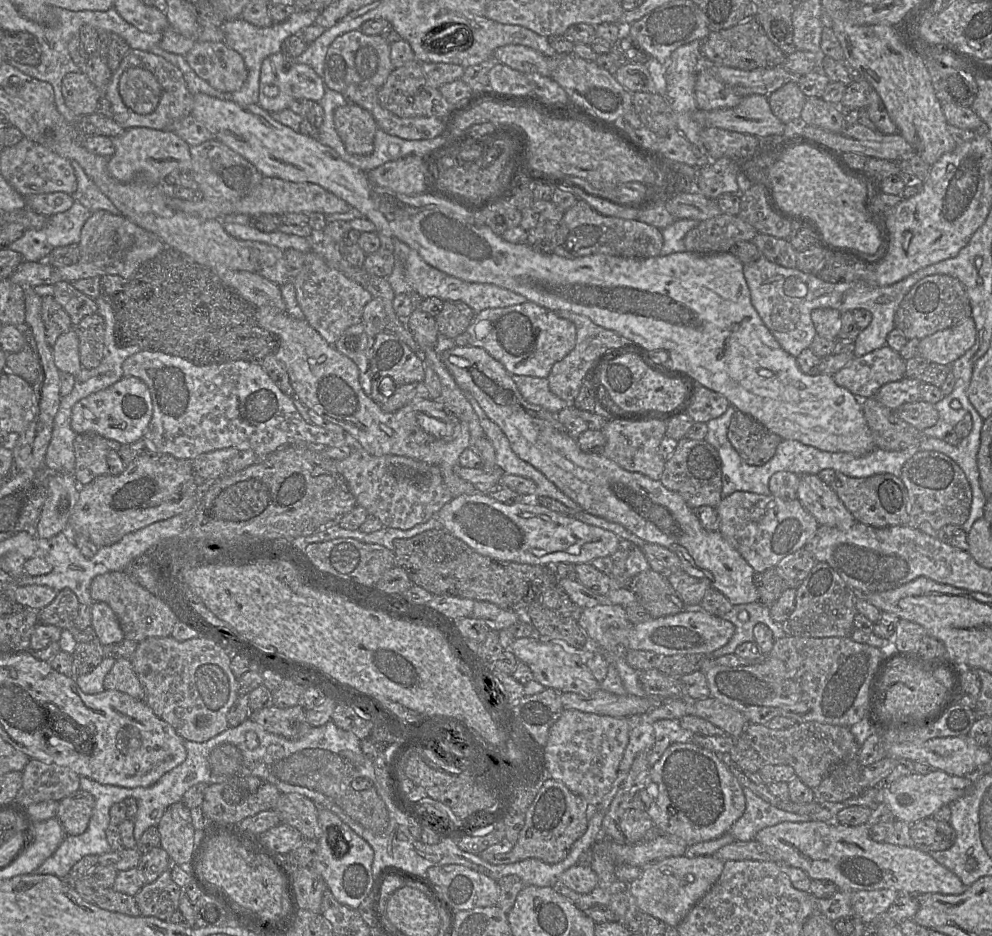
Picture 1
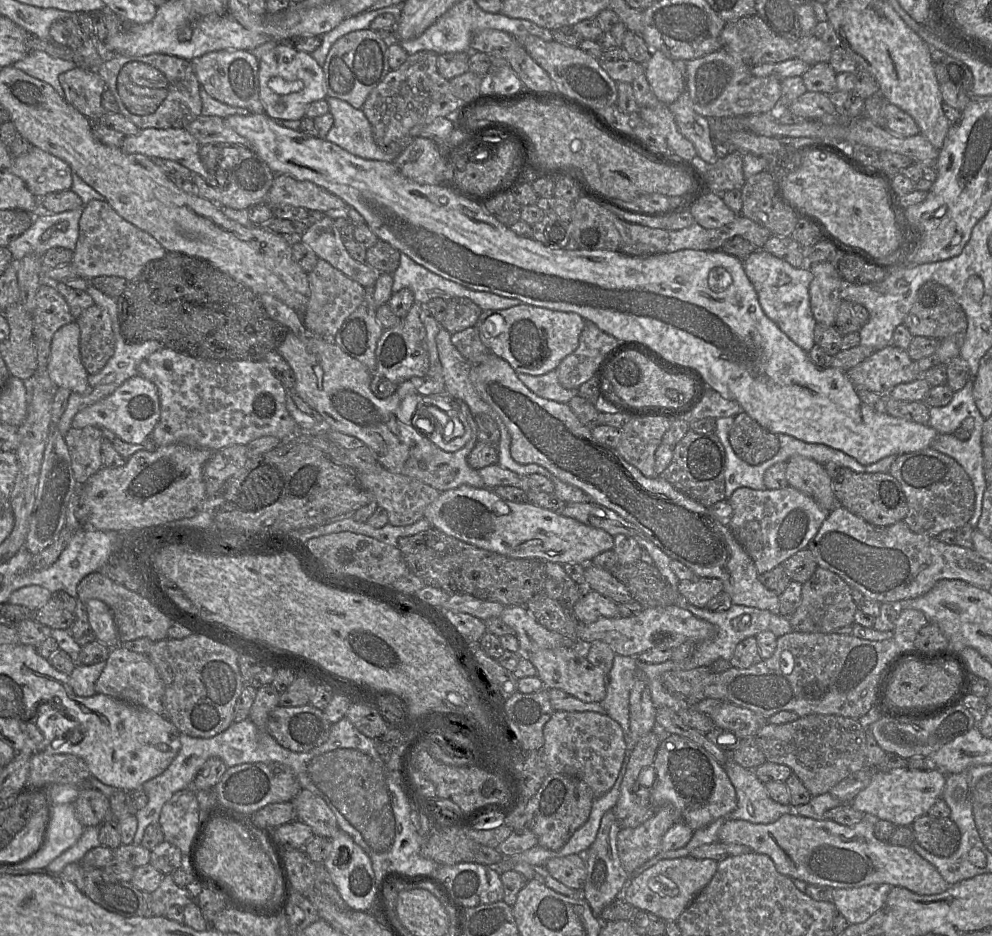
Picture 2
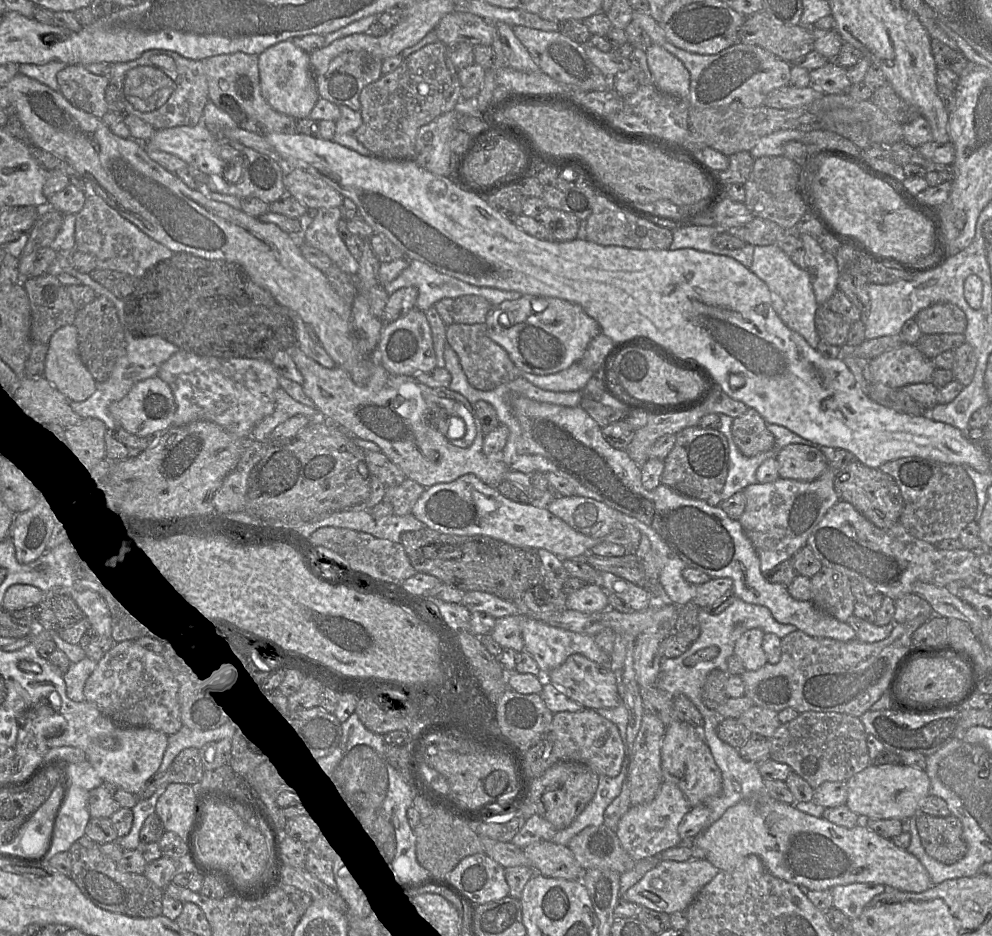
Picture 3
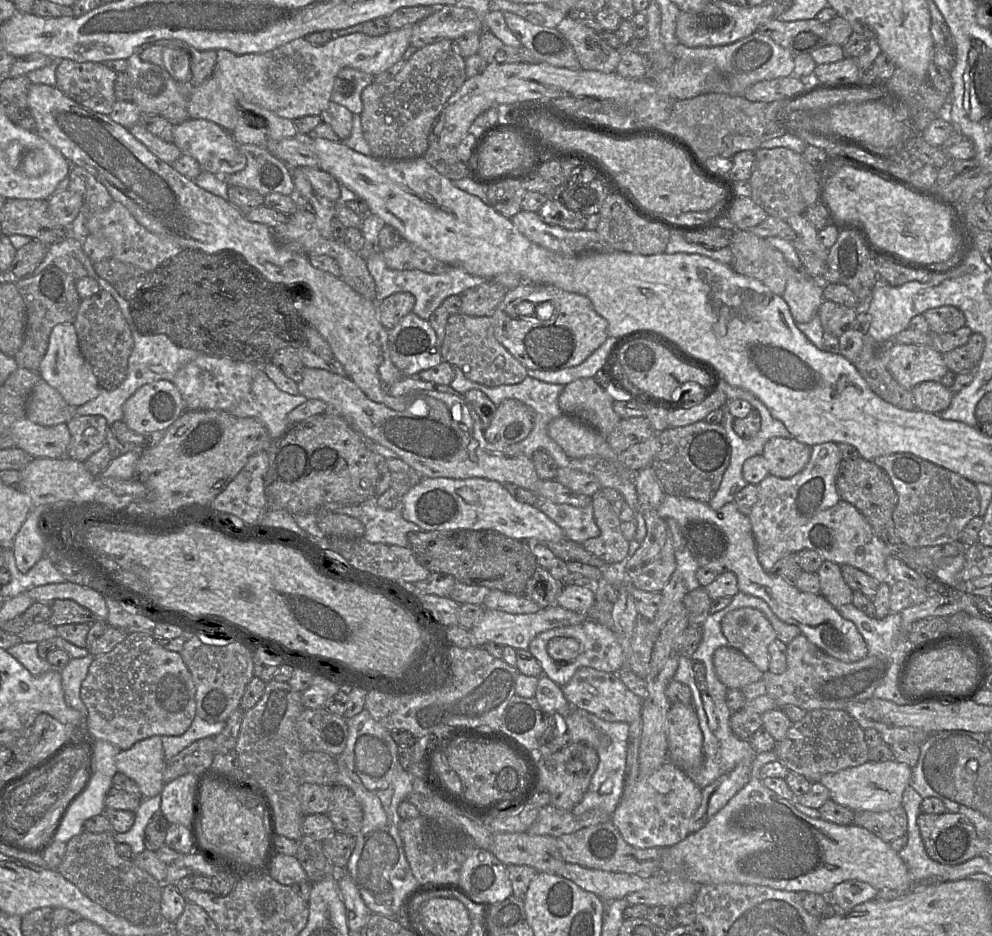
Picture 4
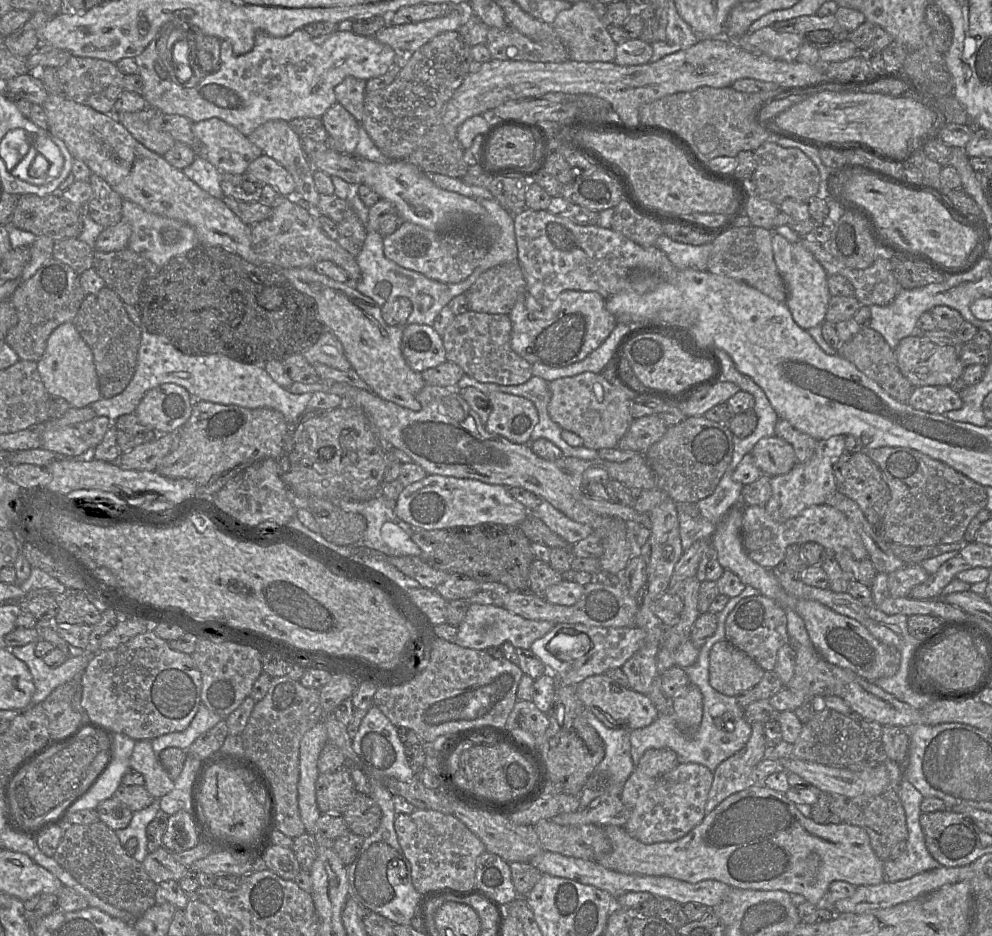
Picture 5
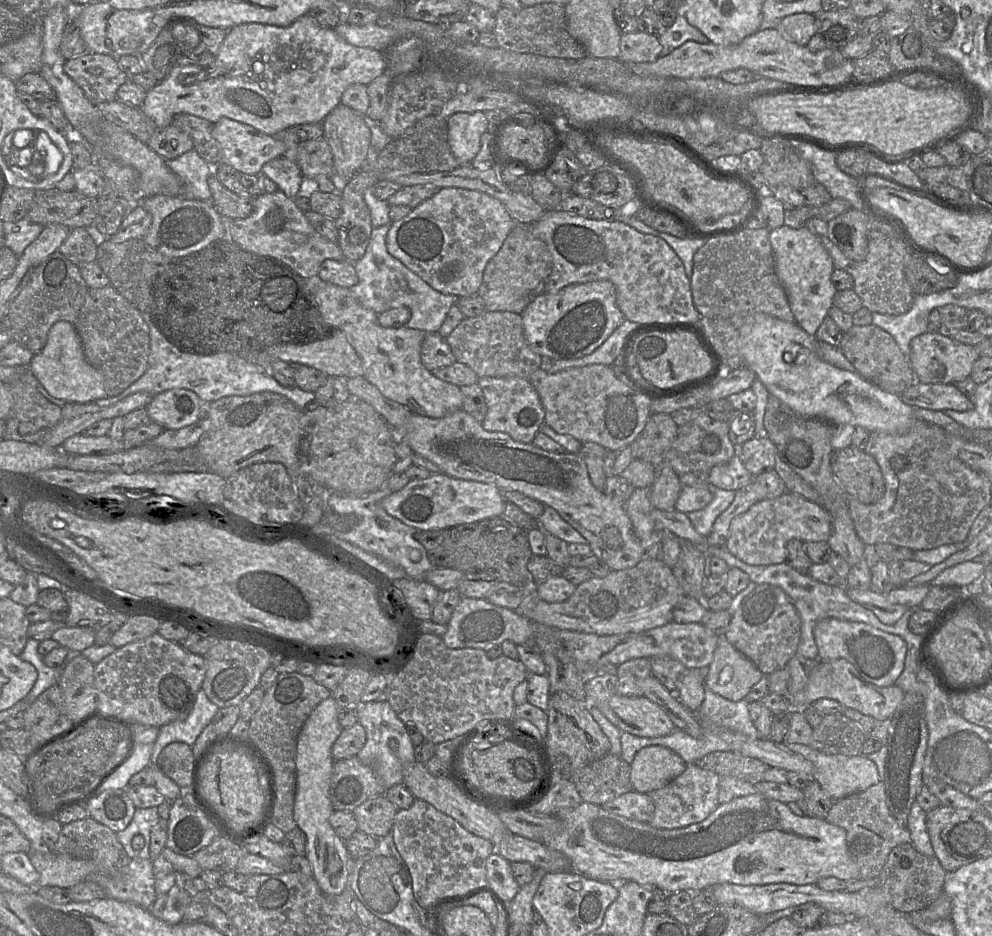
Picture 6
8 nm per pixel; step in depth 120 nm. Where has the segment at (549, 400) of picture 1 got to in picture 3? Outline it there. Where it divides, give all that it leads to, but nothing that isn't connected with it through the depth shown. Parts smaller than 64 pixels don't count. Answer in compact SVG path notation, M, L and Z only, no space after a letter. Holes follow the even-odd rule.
M580 362L572 364L569 368L550 375L535 375L522 372L521 377L543 390L553 392L583 391L589 379L593 376L591 372L582 367Z

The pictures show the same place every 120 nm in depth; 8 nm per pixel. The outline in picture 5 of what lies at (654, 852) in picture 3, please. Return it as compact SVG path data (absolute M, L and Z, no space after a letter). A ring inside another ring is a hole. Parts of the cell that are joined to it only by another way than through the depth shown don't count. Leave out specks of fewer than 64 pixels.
M678 763L671 771L653 778L635 769L620 794L622 803L629 811L625 830L645 844L672 842L684 837L706 816L705 806L713 777L714 772L696 763Z

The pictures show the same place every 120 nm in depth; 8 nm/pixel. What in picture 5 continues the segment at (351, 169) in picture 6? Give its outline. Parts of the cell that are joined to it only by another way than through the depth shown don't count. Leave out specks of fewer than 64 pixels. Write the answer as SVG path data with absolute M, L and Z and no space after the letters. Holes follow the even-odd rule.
M338 102L333 104L321 119L332 139L332 149L340 154L355 155L360 123Z

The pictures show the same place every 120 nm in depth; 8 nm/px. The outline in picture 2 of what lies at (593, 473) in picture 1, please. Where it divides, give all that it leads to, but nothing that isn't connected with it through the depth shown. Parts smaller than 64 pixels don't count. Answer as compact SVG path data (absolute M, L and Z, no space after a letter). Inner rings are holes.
M488 353L487 356L481 362L475 362L470 365L470 380L474 385L476 391L480 397L491 406L491 408L500 416L503 420L509 434L511 437L511 456L512 458L520 464L538 464L546 468L551 474L556 476L561 481L575 486L587 494L591 501L609 508L619 514L626 521L636 525L658 548L660 548L668 557L675 559L688 568L690 568L697 578L717 578L723 582L723 591L729 595L733 604L744 605L747 607L755 607L761 610L768 610L776 615L779 615L779 596L767 589L759 581L759 573L756 566L745 551L743 546L737 541L737 539L732 534L728 526L722 525L717 519L715 519L710 513L709 509L700 503L694 501L688 496L676 490L670 483L663 480L661 477L657 478L647 478L645 477L635 466L628 463L616 449L606 447L597 443L591 433L590 428L583 425L577 416L573 413L568 403L559 403L553 400L547 400L541 398L529 390L525 384L518 378L518 373L510 366L510 364L504 359L498 357L494 353Z

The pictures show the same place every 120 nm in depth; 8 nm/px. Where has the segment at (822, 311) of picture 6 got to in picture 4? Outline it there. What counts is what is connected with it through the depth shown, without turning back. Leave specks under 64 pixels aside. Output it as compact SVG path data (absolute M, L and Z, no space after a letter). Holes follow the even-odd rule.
M796 270L787 280L784 300L796 323L808 323L818 315L824 300L823 282L807 275L802 270Z

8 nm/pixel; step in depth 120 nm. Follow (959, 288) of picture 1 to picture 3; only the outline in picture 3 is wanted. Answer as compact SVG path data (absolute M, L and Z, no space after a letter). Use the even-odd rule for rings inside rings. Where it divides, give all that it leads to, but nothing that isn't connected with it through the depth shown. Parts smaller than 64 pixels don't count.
M950 302L935 303L916 316L922 334L964 334L967 318L964 312Z

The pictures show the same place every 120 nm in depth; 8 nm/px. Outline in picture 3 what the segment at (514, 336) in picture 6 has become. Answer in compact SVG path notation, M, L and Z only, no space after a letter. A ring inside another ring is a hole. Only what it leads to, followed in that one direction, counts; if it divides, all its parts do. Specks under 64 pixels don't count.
M452 323L446 328L446 342L457 354L468 382L476 389L490 391L521 376L522 371L511 361L506 350L489 338L485 323Z

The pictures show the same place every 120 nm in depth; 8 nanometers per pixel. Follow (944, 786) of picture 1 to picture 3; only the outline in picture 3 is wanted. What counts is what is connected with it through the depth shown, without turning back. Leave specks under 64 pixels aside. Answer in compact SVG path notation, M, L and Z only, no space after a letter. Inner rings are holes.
M873 765L846 781L848 796L845 806L858 816L872 819L906 821L919 813L920 801L930 794L930 779L925 770L905 765Z

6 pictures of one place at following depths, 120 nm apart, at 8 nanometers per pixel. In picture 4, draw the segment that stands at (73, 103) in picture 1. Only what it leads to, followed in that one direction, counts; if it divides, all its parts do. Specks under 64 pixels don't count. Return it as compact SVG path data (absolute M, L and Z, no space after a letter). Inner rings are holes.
M62 59L56 72L56 87L66 96L97 113L108 115L116 102L114 84L117 73L98 62L76 62Z

